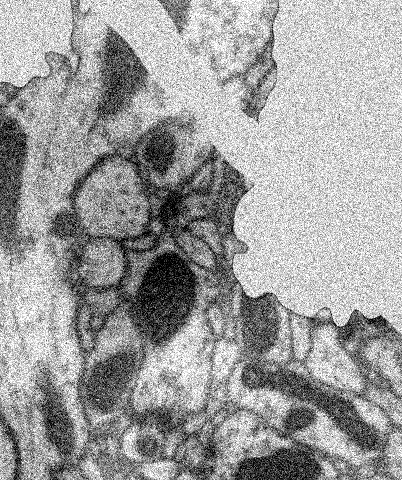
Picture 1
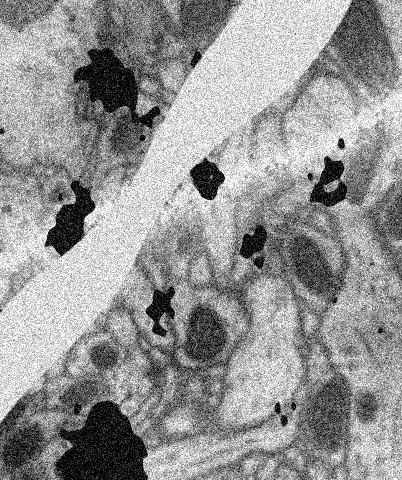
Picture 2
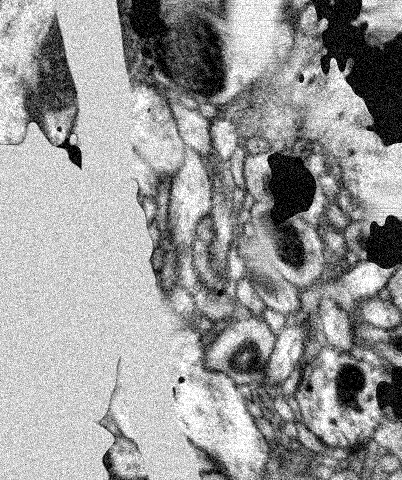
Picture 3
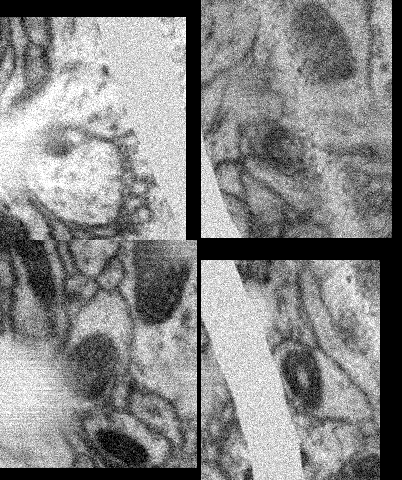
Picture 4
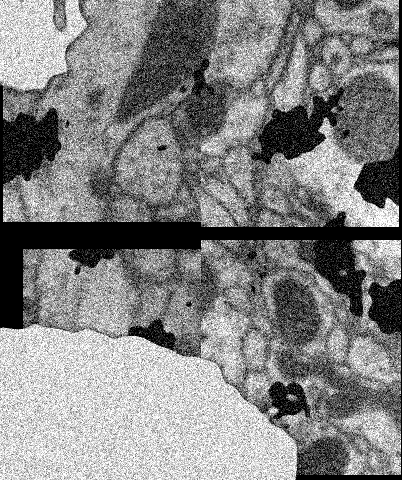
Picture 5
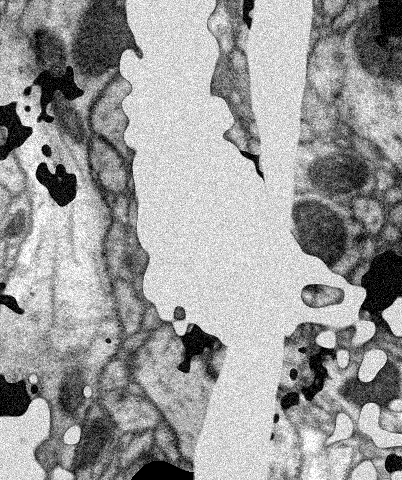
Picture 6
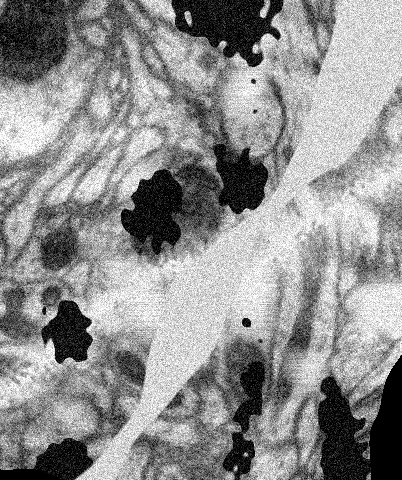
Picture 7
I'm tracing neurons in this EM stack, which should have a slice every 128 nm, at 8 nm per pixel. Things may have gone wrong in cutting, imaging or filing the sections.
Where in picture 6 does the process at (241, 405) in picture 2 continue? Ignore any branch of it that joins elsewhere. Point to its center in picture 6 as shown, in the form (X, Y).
(177, 378)

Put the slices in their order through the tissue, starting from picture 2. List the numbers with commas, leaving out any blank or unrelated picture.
2, 3, 6, 5, 1, 7, 4

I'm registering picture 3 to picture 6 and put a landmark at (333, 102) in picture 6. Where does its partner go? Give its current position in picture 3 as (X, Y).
(303, 121)

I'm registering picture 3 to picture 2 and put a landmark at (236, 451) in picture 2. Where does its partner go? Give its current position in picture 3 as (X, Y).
(235, 472)

